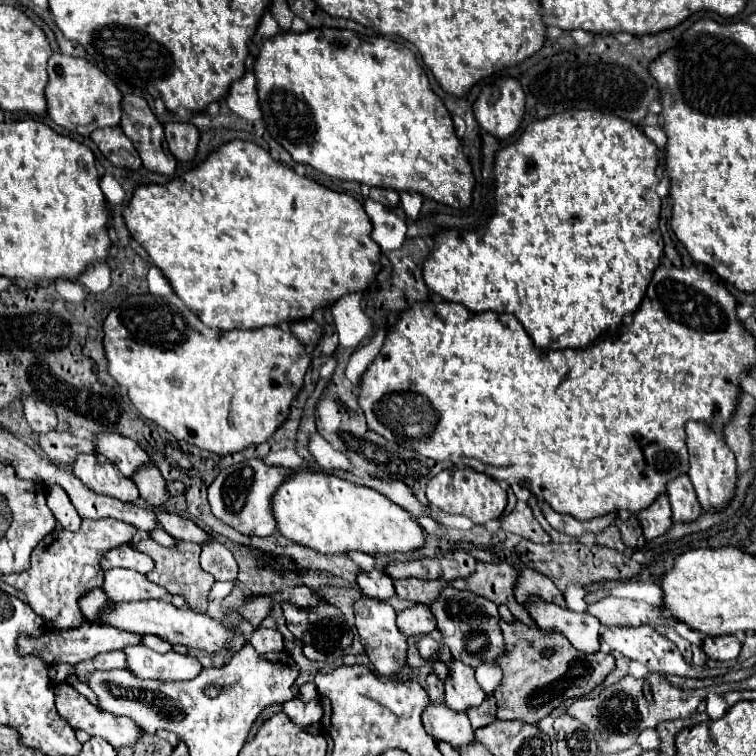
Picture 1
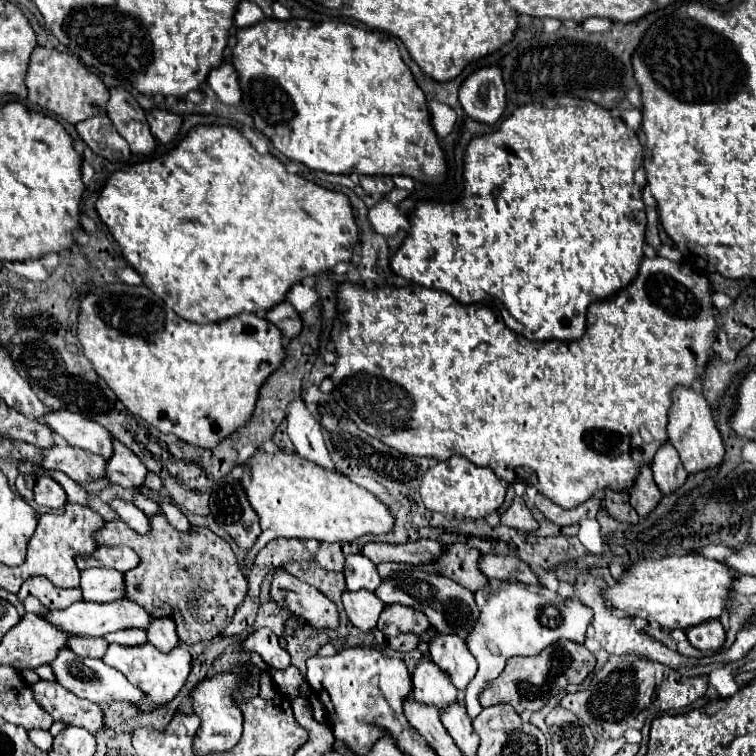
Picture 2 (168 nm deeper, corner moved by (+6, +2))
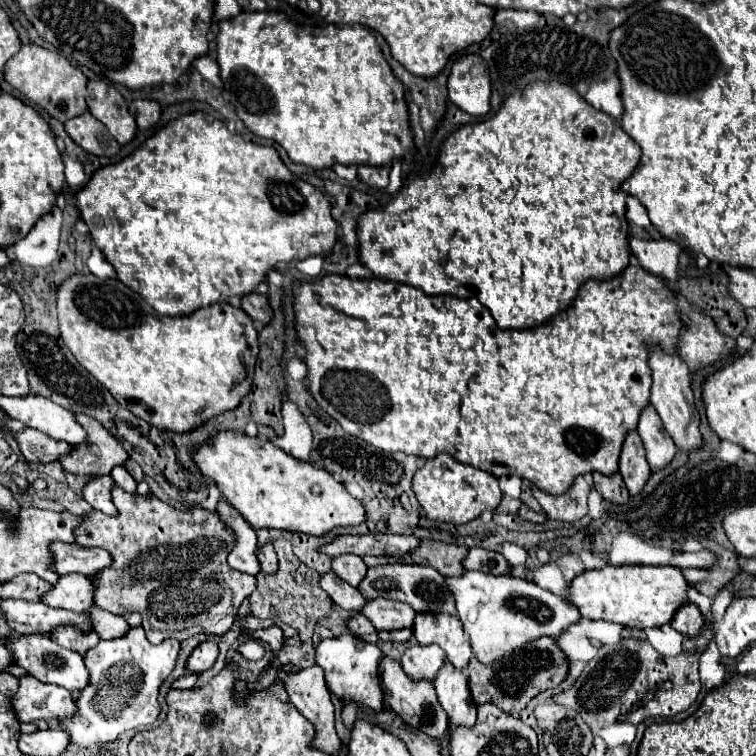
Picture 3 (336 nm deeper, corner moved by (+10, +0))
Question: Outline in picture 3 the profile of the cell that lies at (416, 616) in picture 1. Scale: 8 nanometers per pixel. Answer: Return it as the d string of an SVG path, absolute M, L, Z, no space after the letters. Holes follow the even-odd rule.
M373 598L365 602L361 614L365 614L371 620L375 630L401 630L413 626L413 618L417 612L405 602Z

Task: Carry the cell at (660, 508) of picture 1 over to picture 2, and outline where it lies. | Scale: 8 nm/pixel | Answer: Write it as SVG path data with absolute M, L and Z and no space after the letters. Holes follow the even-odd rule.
M649 466L641 468L641 474L631 490L631 506L633 510L639 514L639 518L647 518L657 504L661 502L661 492L657 490L655 482L653 482L653 472Z

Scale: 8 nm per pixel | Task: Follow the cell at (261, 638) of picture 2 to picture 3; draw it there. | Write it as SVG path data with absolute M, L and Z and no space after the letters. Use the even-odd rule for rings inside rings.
M311 666L305 668L303 672L297 672L295 676L279 676L279 678L283 678L295 708L305 718L309 718L309 722L313 720L317 730L317 738L313 746L329 754L339 752L341 740L333 726L333 702L325 686L323 670L319 666Z

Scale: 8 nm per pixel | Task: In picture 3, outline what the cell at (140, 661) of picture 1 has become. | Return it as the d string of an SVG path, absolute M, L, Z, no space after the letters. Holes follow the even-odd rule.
M141 626L129 628L125 636L115 640L99 640L99 644L83 656L89 670L89 684L75 700L77 714L59 720L63 730L69 734L71 744L89 748L93 744L115 742L125 730L151 726L159 716L159 686L171 674L177 654L177 640L169 638L159 644L151 644Z

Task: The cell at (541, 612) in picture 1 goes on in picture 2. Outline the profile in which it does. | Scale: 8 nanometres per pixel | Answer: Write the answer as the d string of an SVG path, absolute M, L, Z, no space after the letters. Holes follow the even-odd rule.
M489 580L489 588L481 588L479 592L475 592L475 600L481 610L481 616L477 628L473 628L473 632L469 634L467 646L475 656L479 670L465 690L465 708L471 720L477 718L477 714L481 714L483 710L479 702L481 692L495 682L495 678L505 668L505 660L509 656L537 656L543 648L563 638L583 644L593 618L591 608L587 608L583 602L565 600L555 592L547 590L545 586L529 586L517 580Z

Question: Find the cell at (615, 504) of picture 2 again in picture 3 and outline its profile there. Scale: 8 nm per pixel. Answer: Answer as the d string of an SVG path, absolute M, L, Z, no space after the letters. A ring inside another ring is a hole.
M593 472L593 486L597 488L597 492L609 500L609 502L615 502L615 504L625 504L629 500L629 492L627 492L627 486L621 478L619 472L611 474L611 476L605 476L605 474L599 474L599 472Z

